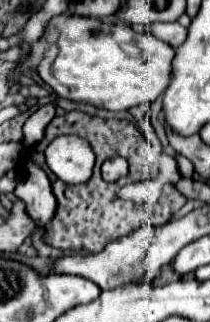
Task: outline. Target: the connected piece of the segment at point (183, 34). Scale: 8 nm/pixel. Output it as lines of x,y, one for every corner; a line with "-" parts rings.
154,23
148,27
148,31
172,47
180,47
180,43
184,43
188,37
188,29
180,23

